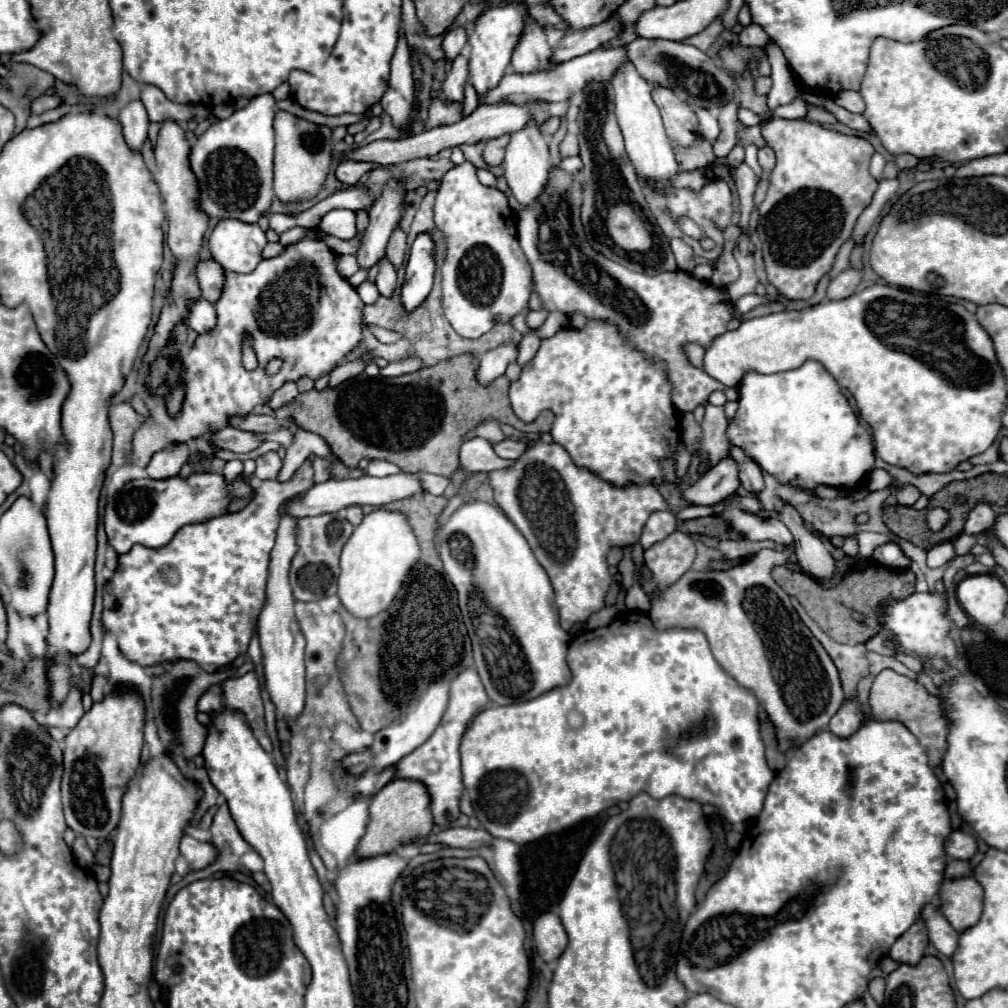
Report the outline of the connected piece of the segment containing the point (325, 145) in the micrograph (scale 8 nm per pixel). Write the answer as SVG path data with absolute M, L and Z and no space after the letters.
M287 111L275 113L275 195L281 201L303 201L319 193L331 163L331 129L309 123Z

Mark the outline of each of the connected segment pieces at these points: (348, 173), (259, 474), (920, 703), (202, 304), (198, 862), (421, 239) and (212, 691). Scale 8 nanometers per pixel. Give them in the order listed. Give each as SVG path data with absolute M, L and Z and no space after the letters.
M343 161L337 169L335 169L335 177L337 181L341 183L347 183L347 185L357 185L361 175L369 173L373 167L373 163L355 163L355 161Z
M265 453L257 459L257 471L255 477L265 481L265 479L277 479L277 473L281 469L281 459L277 453Z
M891 669L881 671L873 685L871 685L871 717L873 719L897 719L901 721L921 743L921 747L927 751L929 755L929 765L937 767L941 765L941 759L945 755L945 737L947 737L947 721L941 715L941 701L935 695L929 695L925 691L923 685L919 685L917 681L903 677Z
M197 301L189 313L189 327L201 335L215 329L215 325L217 325L215 305L209 301Z
M183 835L181 855L187 859L191 869L203 869L215 861L215 847L211 847L211 843L203 843L189 835Z
M419 233L411 245L405 285L401 289L401 303L413 311L431 291L435 279L435 241L429 233Z
M213 685L199 697L197 711L213 713L213 711L219 711L219 709L223 709L223 693L221 693L219 685Z

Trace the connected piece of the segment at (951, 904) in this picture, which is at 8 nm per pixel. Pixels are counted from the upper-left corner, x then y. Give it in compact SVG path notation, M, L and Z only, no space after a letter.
M945 879L939 891L939 899L941 911L945 919L951 923L951 927L955 927L955 931L963 933L965 929L979 923L983 911L983 887L977 879Z

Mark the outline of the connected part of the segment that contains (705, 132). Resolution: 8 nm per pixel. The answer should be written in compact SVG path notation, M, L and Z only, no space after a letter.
M697 107L695 113L697 113L697 117L699 117L701 135L703 135L707 141L713 141L713 139L719 135L719 123L717 123L717 119L715 119L709 111L703 111L701 107Z

